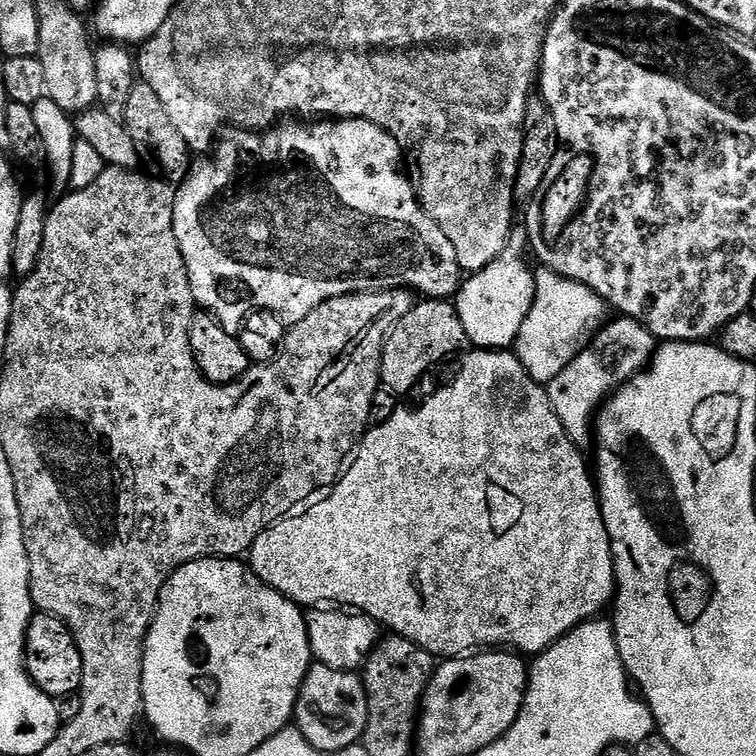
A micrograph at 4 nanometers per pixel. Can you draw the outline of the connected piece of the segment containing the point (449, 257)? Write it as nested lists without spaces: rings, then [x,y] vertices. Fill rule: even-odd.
[[[337,119],[335,122],[313,123],[316,124],[313,128],[307,128],[304,124],[307,123],[280,122],[264,131],[229,127],[227,130],[219,133],[218,139],[214,144],[214,151],[211,153],[211,156],[213,155],[212,160],[204,160],[208,158],[197,159],[200,161],[198,161],[197,164],[195,161],[195,163],[189,167],[187,176],[184,177],[182,183],[176,188],[176,201],[174,202],[174,238],[178,238],[178,246],[182,250],[182,258],[186,262],[190,286],[192,287],[192,293],[194,294],[197,305],[215,316],[216,321],[218,321],[227,332],[236,334],[239,333],[240,328],[244,325],[244,319],[249,316],[251,312],[277,312],[289,325],[294,325],[298,322],[302,322],[302,318],[306,318],[306,314],[318,310],[318,306],[322,306],[322,302],[326,302],[330,298],[354,294],[355,292],[389,292],[395,288],[403,288],[405,290],[415,290],[417,293],[420,291],[421,293],[419,295],[421,297],[431,298],[433,300],[448,300],[449,298],[455,297],[457,293],[459,293],[462,285],[462,269],[458,262],[458,254],[454,254],[454,246],[450,246],[450,238],[446,238],[446,234],[442,234],[442,230],[424,212],[424,208],[420,204],[417,185],[414,183],[409,169],[408,172],[404,169],[404,164],[406,165],[406,153],[404,149],[401,148],[398,141],[386,130],[374,126],[374,122],[370,122],[369,120]]]

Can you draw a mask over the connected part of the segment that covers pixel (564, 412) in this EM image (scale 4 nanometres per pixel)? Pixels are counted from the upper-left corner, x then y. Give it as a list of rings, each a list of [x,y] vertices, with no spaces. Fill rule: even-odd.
[[[627,318],[614,320],[607,323],[580,351],[578,358],[574,358],[574,362],[570,362],[570,366],[566,366],[566,370],[562,370],[562,374],[558,374],[558,378],[546,386],[550,406],[554,406],[558,422],[562,422],[562,430],[570,434],[570,442],[574,442],[574,446],[581,450],[593,447],[594,421],[604,407],[605,400],[645,371],[658,347],[656,337],[646,330],[646,326]]]

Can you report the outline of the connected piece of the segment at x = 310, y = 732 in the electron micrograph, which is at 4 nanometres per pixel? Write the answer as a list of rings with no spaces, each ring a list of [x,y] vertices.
[[[313,663],[302,682],[296,703],[295,727],[318,750],[325,754],[339,754],[344,748],[361,743],[366,730],[368,703],[364,681],[356,672],[334,670],[325,664]]]

